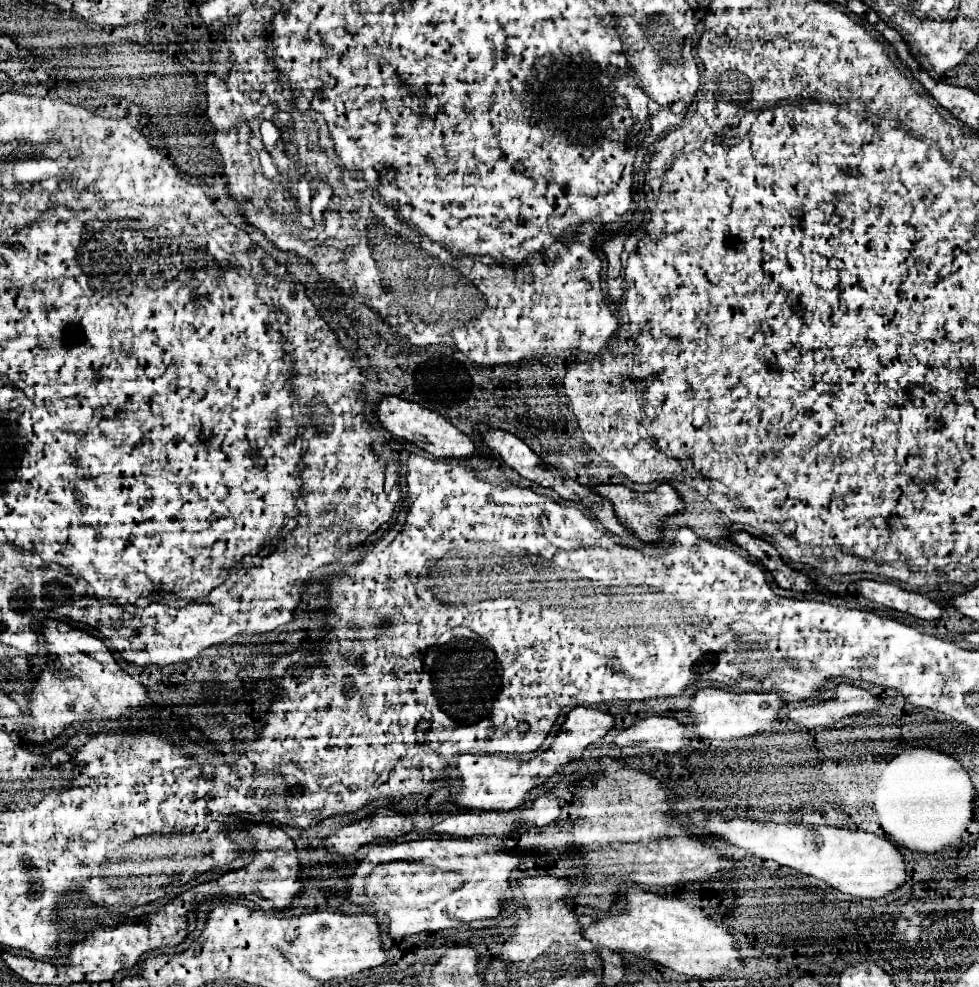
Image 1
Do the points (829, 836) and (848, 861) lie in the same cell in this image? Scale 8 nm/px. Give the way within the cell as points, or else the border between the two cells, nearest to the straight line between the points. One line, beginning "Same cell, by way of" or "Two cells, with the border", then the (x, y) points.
Same cell, by way of (836, 853)

